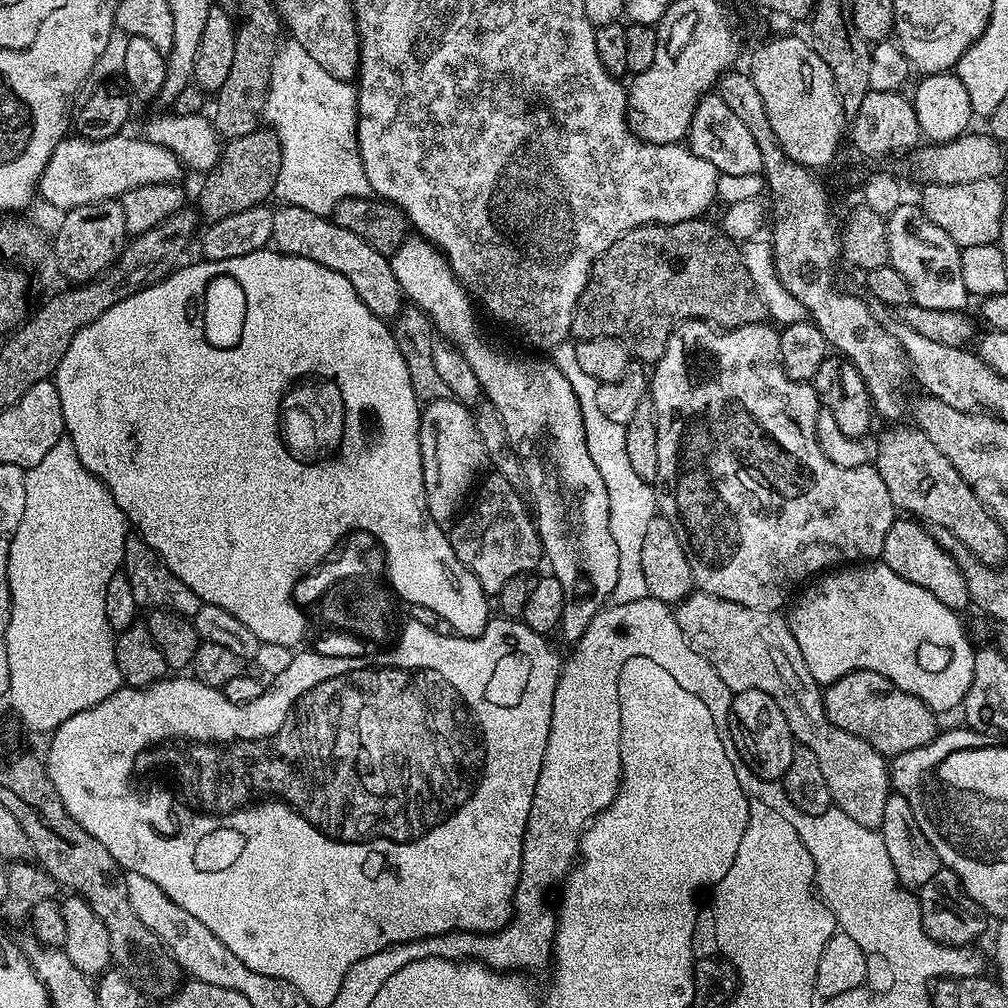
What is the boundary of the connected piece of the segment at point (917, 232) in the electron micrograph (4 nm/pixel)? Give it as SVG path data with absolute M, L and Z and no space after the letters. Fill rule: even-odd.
M901 203L887 219L889 264L906 279L913 303L932 310L963 311L970 297L962 281L960 246L931 222L917 203L908 203Z

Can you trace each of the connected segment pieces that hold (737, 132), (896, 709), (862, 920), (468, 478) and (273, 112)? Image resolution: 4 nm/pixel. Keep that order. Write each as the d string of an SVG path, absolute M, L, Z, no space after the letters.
M718 94L705 96L694 110L686 144L694 154L698 154L698 158L706 158L706 162L710 162L720 176L758 176L763 173L762 153L754 143L750 130L746 130L746 125L731 112L730 106L726 106Z
M870 670L847 672L827 685L822 695L826 718L830 718L830 722L842 730L870 742L870 746L874 746L874 750L881 752L885 758L897 756L906 750L918 750L938 734L937 713L926 706L922 698L893 688L882 674L874 674Z
M830 807L824 814L810 815L808 824L800 824L799 837L802 838L806 850L812 852L812 840L820 840L816 851L812 853L815 862L816 882L822 882L826 894L824 905L834 914L839 931L851 936L869 957L881 960L881 965L896 964L894 968L916 968L916 972L924 972L924 976L932 976L936 981L958 976L978 976L985 971L984 960L975 952L975 947L958 944L945 944L935 940L924 929L923 914L917 895L901 884L897 871L890 861L883 835L877 829L866 828L855 822L838 807Z
M451 398L427 401L420 414L420 453L430 518L442 526L451 525L461 515L460 503L464 495L473 491L478 477L488 464L488 455L482 446L482 434L478 434L473 409Z
M291 38L285 39L276 53L267 107L267 119L272 119L271 131L275 132L282 152L282 168L278 170L274 193L280 204L302 206L302 210L310 210L310 214L331 217L338 202L373 195L356 141L356 88L349 81L334 78L334 74L322 70L322 66L306 54L306 49Z

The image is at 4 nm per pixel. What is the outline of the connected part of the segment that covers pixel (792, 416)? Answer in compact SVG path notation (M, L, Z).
M686 320L673 328L664 344L662 358L655 361L653 368L656 369L650 372L650 395L658 422L658 474L654 481L656 503L659 515L665 516L670 526L674 526L678 542L682 542L682 550L686 550L692 582L699 591L742 606L780 610L784 603L789 603L788 595L795 590L796 584L803 585L809 578L845 562L875 561L883 553L886 534L890 534L890 526L898 519L898 509L891 502L886 483L875 466L863 464L857 468L839 468L826 458L826 454L822 454L822 446L818 446L816 437L816 419L822 410L820 395L811 383L791 380L786 374L780 361L780 333L771 323L721 330L704 320Z

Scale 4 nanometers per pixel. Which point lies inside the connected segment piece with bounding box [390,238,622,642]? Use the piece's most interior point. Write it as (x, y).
(544, 420)

